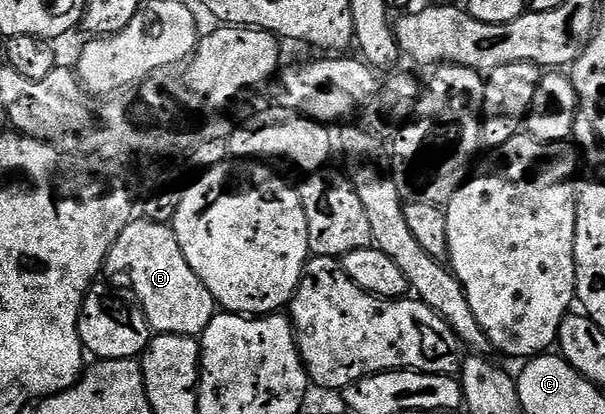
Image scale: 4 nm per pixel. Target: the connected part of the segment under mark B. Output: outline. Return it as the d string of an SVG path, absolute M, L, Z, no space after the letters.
M134 219L115 239L104 268L113 273L122 273L129 280L128 288L149 320L154 334L170 333L184 337L197 337L204 333L211 319L219 311L217 300L203 287L199 275L191 271L191 263L183 259L179 251L179 239L175 239L169 225L154 221Z

